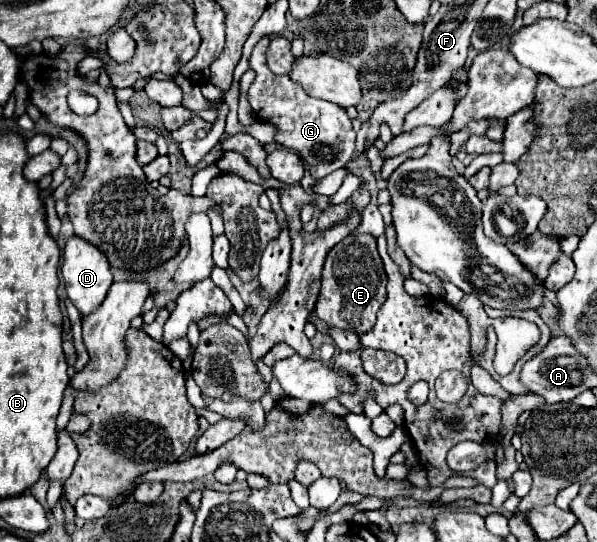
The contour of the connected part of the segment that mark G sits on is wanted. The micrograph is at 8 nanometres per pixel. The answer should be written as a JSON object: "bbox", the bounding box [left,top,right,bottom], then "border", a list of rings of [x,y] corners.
{"bbox":[248,36,356,182],"border":[[[268,36],[260,40],[254,46],[252,56],[250,56],[250,68],[256,72],[256,80],[252,82],[248,90],[250,106],[258,120],[268,120],[278,126],[278,134],[274,142],[280,142],[282,146],[288,146],[288,148],[296,148],[310,164],[312,178],[320,182],[320,178],[328,176],[332,170],[348,164],[354,152],[356,132],[344,108],[332,102],[312,98],[300,88],[300,84],[292,82],[288,76],[276,76],[268,70],[266,58],[264,58],[268,40],[270,40]]]}

